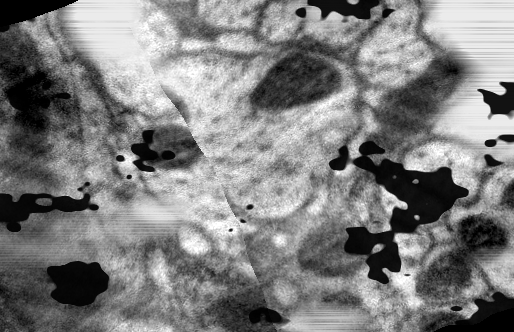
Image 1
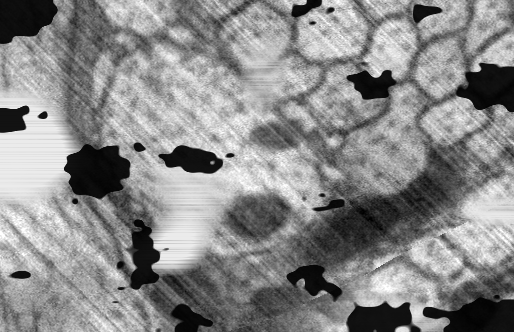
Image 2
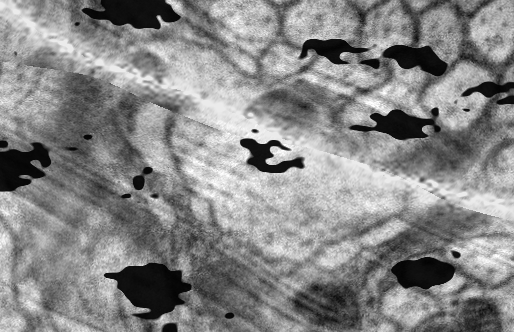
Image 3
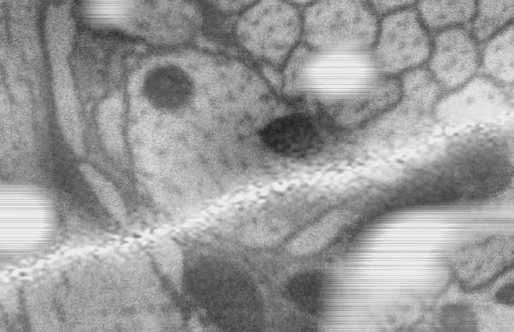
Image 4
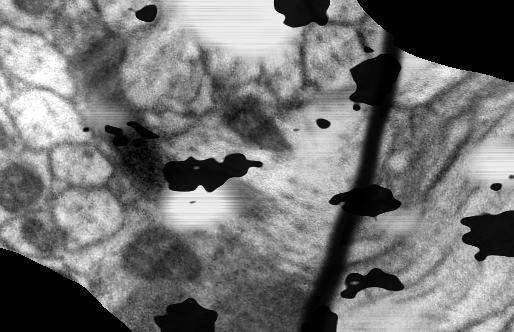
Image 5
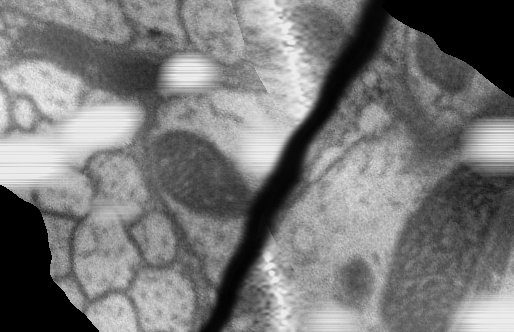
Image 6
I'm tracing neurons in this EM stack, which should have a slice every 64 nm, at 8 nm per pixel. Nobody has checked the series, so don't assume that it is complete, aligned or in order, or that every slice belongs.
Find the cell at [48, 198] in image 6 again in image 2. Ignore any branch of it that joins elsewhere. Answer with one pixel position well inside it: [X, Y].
[393, 45]

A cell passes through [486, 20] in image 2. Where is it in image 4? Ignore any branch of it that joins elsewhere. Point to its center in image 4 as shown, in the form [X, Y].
[496, 7]

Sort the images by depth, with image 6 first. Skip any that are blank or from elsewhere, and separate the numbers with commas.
6, 1, 3, 4, 5, 2

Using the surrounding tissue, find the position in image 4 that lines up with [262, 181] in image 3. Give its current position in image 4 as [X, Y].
[218, 188]

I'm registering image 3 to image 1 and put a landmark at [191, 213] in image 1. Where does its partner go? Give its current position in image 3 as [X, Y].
[209, 186]

